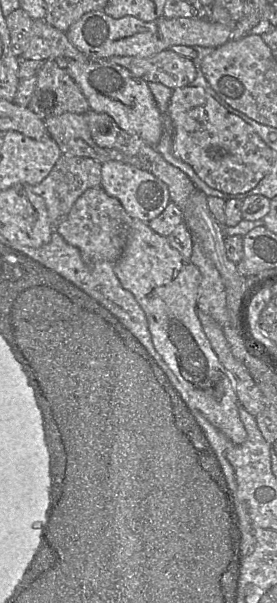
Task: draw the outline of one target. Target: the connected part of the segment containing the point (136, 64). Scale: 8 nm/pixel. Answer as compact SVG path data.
M170 48L147 58L113 56L108 60L146 82L161 83L171 89L189 86L196 78L193 60Z

